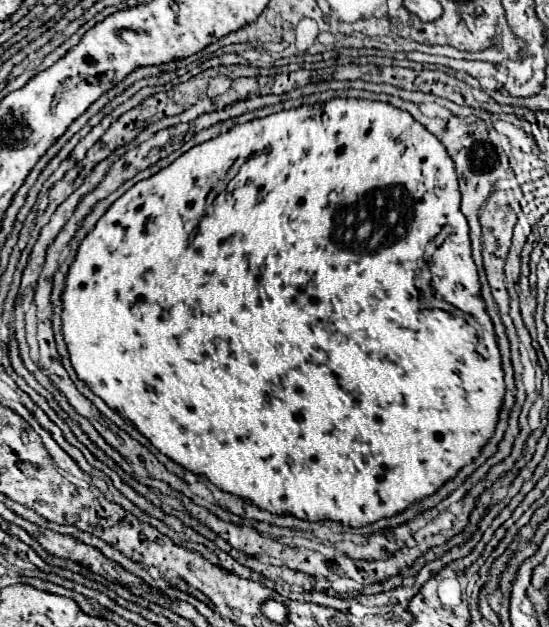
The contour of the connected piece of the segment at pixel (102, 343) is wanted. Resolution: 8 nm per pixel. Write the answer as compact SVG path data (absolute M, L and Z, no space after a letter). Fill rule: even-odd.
M332 99L322 107L304 105L264 119L254 119L234 127L218 139L196 145L164 171L136 183L100 217L94 231L88 233L78 247L76 259L70 265L62 303L62 333L72 367L98 397L120 415L124 413L124 417L148 437L156 449L188 471L208 477L222 491L248 499L260 509L294 515L298 519L334 519L344 525L362 527L376 519L396 515L410 503L432 495L446 479L454 477L460 467L470 463L480 447L492 437L504 399L504 371L494 326L480 297L468 223L460 213L454 163L444 145L426 127L414 121L408 111L388 103ZM180 231L204 231L204 235L198 233L192 243L176 247ZM442 231L448 231L446 239L438 245L432 259L424 261L424 247L436 241ZM422 265L432 273L430 285L436 297L464 311L474 321L480 319L480 323L484 323L484 339L480 339L480 327L468 325L464 317L452 317L436 309L428 311L418 305L414 277Z

